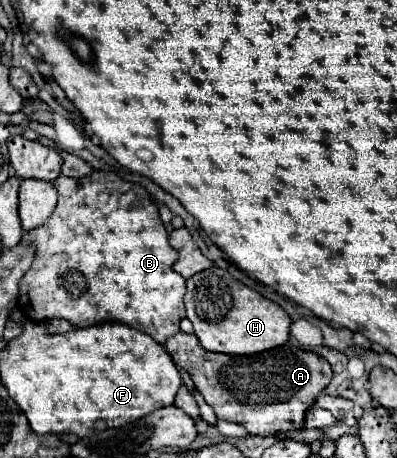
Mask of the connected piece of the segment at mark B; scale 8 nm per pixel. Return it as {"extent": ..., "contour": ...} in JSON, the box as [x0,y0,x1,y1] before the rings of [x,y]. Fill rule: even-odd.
{"extent":[18,172,186,344],"contour":[[[92,172],[90,176],[84,176],[84,178],[66,178],[66,176],[58,176],[58,180],[54,182],[56,190],[58,190],[58,204],[56,204],[56,210],[52,212],[52,216],[38,228],[34,230],[28,230],[24,234],[24,242],[32,242],[34,248],[36,248],[36,256],[34,256],[34,262],[30,266],[30,270],[24,274],[22,282],[20,282],[20,298],[18,298],[18,308],[34,322],[44,322],[44,320],[52,320],[52,318],[64,318],[68,320],[70,324],[74,324],[76,328],[88,328],[92,324],[98,324],[98,322],[104,322],[104,320],[116,320],[116,322],[122,322],[122,324],[128,324],[132,328],[138,328],[146,334],[150,334],[156,342],[164,344],[168,336],[172,334],[178,334],[180,332],[180,320],[186,318],[186,310],[184,310],[184,292],[186,292],[186,280],[174,272],[174,262],[178,260],[178,252],[174,252],[168,244],[168,234],[164,230],[164,224],[158,216],[158,208],[156,204],[150,200],[150,194],[146,192],[146,188],[138,186],[138,184],[130,184],[130,182],[124,182],[118,174],[114,172]]]}

